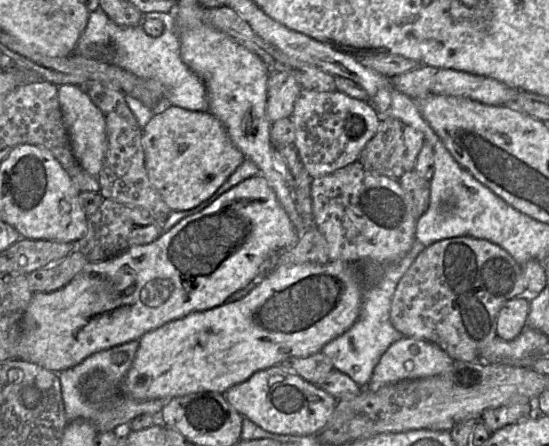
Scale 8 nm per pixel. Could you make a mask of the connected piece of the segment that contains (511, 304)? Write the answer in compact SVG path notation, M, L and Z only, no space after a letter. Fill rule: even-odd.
M520 296L510 299L501 307L497 319L497 336L509 341L527 326L530 302Z

